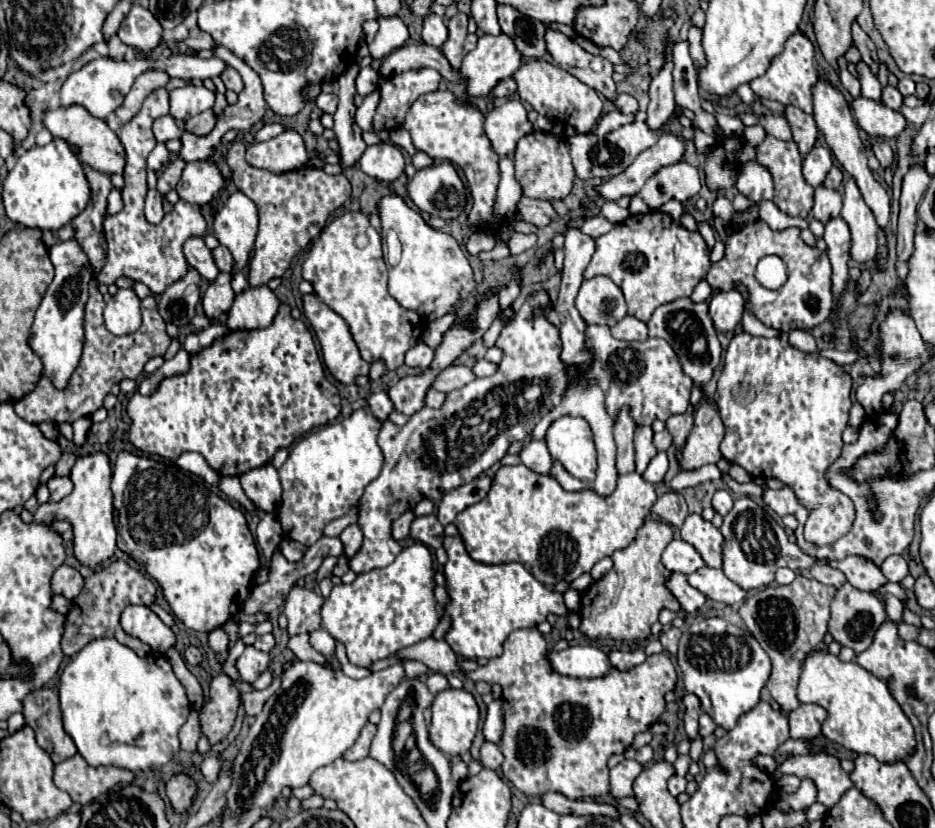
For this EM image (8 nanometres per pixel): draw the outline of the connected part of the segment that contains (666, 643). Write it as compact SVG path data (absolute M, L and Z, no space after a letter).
M670 627L670 629L666 629L666 631L660 633L660 643L662 643L662 647L664 647L670 655L676 655L680 635L682 635L682 631L676 629L676 627Z

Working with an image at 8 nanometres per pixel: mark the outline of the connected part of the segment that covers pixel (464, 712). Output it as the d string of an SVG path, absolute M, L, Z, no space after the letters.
M444 689L444 691L436 693L436 697L432 701L432 721L430 721L430 727L428 727L430 743L448 757L464 755L470 749L472 739L478 731L478 719L480 719L478 705L468 691L464 691L464 689Z

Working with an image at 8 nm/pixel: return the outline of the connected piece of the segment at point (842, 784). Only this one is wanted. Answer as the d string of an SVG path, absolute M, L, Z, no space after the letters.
M824 751L788 757L776 769L774 779L778 781L782 775L796 775L800 779L814 781L818 789L818 803L826 805L828 809L836 805L846 789L852 787L852 781L848 773L840 767L838 758Z

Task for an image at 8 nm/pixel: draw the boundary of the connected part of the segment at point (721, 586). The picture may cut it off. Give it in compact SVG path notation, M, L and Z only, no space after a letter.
M702 567L702 569L694 571L692 575L688 575L688 583L694 589L698 589L700 593L704 593L708 599L722 601L728 605L742 603L746 597L746 591L740 589L738 585L732 585L732 581L728 581L728 577L724 577L722 569Z

